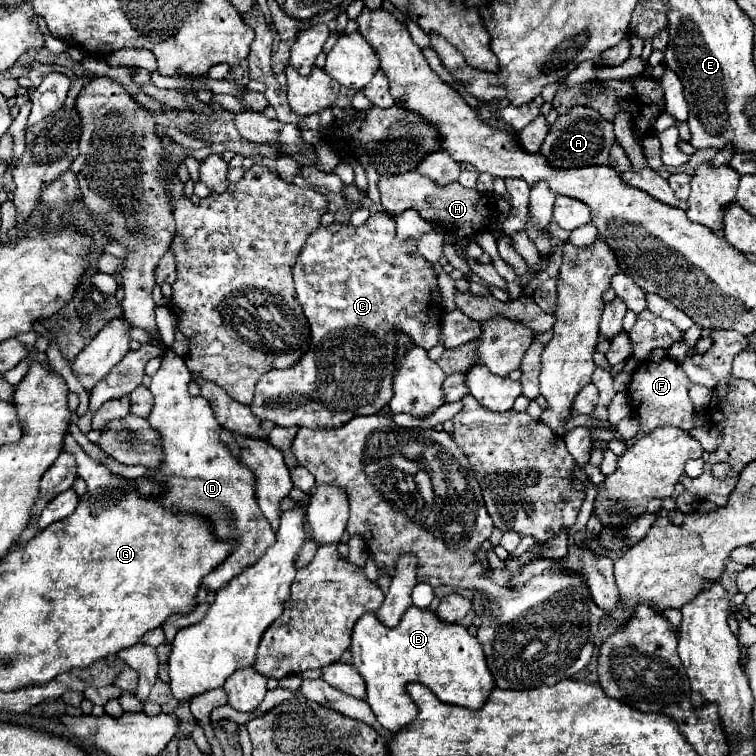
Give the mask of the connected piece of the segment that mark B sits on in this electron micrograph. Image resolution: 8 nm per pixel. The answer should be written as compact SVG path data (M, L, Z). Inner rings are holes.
M410 606L394 628L384 626L374 612L364 614L352 632L350 650L352 666L366 682L366 702L378 722L390 732L398 732L398 728L404 728L414 720L416 706L406 694L408 682L420 682L442 702L470 710L478 710L494 688L494 678L486 666L478 638L462 624L444 624L444 620L436 620L436 612L430 608ZM402 710L406 714L402 714Z

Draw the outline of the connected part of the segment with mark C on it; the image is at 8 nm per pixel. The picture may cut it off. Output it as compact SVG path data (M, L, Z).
M372 214L360 228L354 228L352 224L330 224L330 226L320 226L314 234L308 236L296 264L294 264L294 284L296 284L296 296L298 302L302 304L302 310L310 322L312 330L312 346L304 354L304 358L294 364L288 370L272 370L260 376L254 392L254 402L250 404L250 410L254 416L260 420L270 420L278 426L308 426L308 428L328 428L328 426L340 426L346 424L348 420L356 416L372 416L380 414L382 408L392 400L392 374L394 374L394 352L396 352L396 330L402 330L406 336L410 336L412 342L416 342L422 348L432 348L440 340L440 316L444 312L442 300L440 300L440 290L436 284L436 274L432 264L418 252L418 246L414 240L400 240L396 236L396 222L392 216L386 214Z

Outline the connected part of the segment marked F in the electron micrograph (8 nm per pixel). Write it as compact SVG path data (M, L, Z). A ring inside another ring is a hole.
M665 358L659 363L646 362L636 368L636 372L632 374L630 386L628 386L628 394L632 398L630 400L632 410L640 416L642 432L648 434L658 426L678 426L682 430L694 428L694 424L692 424L694 406L688 396L688 382L690 380L681 366L669 358Z

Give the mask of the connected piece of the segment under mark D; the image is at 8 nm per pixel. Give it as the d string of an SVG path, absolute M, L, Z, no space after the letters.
M168 346L162 356L160 370L152 376L150 392L154 394L154 408L148 416L148 422L156 432L160 432L164 448L164 464L168 468L152 468L152 474L146 476L152 484L160 486L160 494L154 500L172 514L196 514L204 518L216 538L236 540L230 558L226 558L216 574L208 574L204 584L208 590L216 592L226 586L240 572L258 562L262 552L274 544L274 530L268 520L262 516L254 492L254 476L248 466L232 454L228 444L220 440L224 428L212 414L208 400L202 396L188 394L190 372L184 364L184 358L178 356L172 346Z

